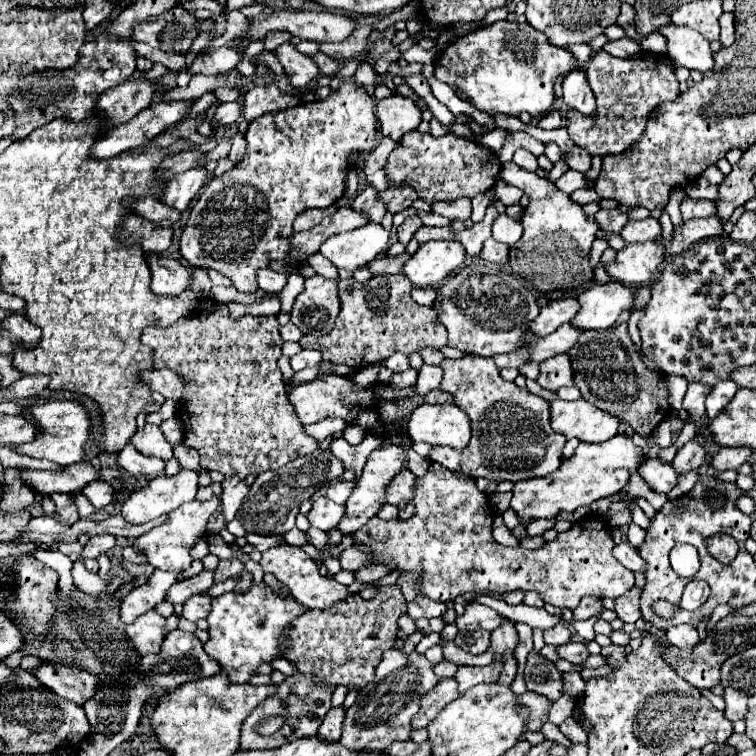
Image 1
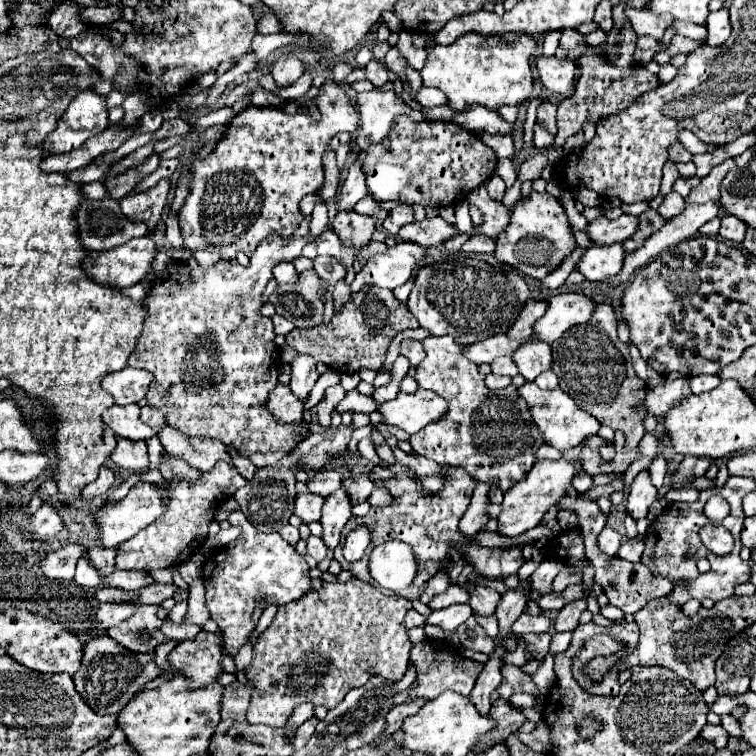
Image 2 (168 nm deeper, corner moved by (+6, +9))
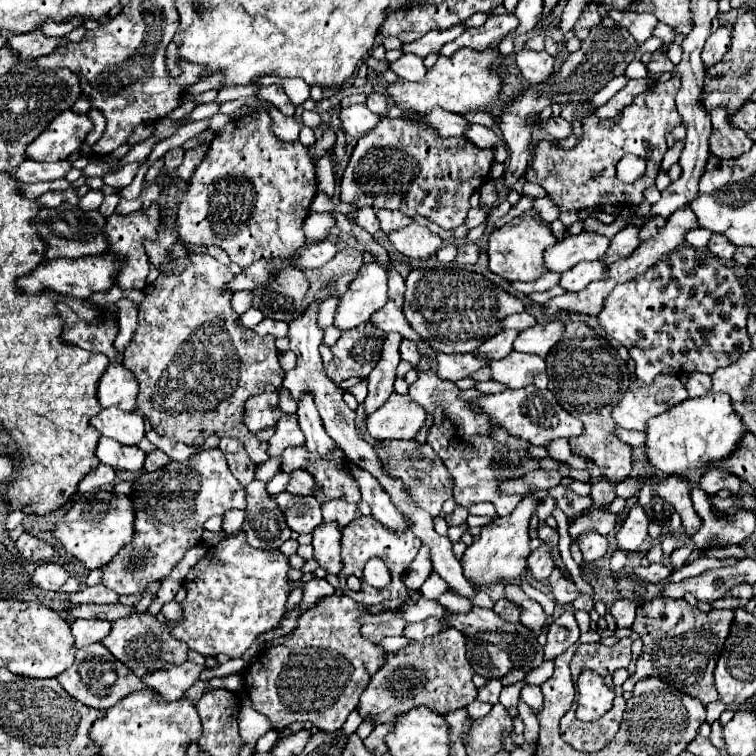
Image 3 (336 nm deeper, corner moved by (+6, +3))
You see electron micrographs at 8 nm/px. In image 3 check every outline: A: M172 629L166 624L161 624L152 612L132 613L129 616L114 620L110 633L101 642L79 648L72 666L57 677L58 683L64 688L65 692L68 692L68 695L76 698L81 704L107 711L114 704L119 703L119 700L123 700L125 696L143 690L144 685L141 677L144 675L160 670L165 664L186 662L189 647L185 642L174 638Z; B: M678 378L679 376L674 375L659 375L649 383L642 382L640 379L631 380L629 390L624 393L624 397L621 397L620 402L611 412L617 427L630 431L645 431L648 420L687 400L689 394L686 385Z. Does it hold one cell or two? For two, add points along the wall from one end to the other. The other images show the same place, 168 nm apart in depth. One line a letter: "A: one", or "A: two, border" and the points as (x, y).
A: two, border (100, 643), (125, 667), (140, 677)
B: one

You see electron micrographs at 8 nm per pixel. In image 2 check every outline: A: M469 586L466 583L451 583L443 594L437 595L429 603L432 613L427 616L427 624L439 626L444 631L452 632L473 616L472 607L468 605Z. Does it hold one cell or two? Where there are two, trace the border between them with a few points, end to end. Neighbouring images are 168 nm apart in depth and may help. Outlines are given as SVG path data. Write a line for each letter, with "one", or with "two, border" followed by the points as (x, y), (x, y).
A: two, border (466, 603), (456, 602), (432, 610)

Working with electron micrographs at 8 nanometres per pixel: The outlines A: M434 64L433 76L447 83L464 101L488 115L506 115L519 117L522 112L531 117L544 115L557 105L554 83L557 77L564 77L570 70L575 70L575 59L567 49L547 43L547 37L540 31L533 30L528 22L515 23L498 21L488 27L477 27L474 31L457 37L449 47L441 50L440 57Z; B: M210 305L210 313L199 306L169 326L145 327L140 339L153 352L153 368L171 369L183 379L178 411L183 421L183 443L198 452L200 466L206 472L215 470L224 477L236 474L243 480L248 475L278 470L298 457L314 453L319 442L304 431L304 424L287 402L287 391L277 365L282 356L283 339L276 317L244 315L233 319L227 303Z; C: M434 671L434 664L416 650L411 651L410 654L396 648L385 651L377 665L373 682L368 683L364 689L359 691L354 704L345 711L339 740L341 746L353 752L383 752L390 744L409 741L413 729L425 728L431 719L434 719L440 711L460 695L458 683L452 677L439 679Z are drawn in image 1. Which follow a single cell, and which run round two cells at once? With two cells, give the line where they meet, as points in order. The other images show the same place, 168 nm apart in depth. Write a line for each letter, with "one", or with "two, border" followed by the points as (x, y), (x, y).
A: one
B: one
C: two, border (441, 680), (419, 699), (417, 712), (410, 720), (410, 725), (413, 728)

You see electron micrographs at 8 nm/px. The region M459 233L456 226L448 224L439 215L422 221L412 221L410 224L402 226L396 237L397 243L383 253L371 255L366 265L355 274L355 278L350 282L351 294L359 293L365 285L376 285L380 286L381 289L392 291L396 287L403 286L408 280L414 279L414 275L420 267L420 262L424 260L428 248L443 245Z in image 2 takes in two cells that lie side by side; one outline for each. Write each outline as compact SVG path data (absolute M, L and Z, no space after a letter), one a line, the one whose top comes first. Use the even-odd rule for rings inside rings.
M441 216L426 218L422 221L412 221L402 226L397 234L397 241L417 242L417 245L430 248L443 245L459 235L459 231L453 224L448 224Z
M397 241L383 253L371 255L366 265L351 281L351 294L359 293L365 285L394 290L414 279L420 262L426 256L427 247L417 242Z

